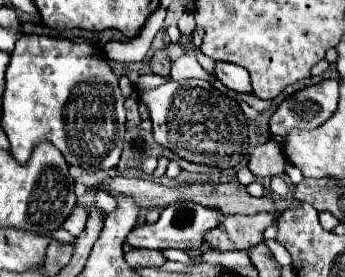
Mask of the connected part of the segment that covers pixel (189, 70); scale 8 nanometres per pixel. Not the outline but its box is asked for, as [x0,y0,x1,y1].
[172,54,216,83]

